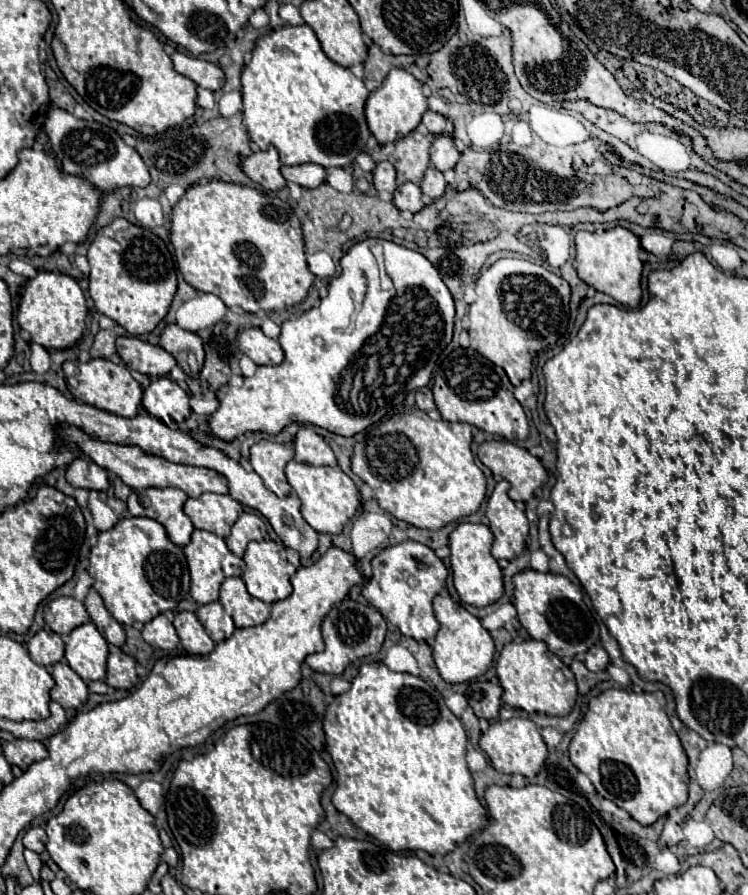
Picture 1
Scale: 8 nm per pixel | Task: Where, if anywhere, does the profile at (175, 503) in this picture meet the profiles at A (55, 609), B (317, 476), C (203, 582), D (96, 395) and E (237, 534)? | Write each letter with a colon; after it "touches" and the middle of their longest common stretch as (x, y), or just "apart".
A: apart
B: apart
C: touches (190, 538)
D: apart
E: apart

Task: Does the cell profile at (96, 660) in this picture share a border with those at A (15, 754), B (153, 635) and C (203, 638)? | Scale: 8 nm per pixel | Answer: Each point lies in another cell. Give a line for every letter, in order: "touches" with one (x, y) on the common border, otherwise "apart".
A: apart
B: apart
C: apart

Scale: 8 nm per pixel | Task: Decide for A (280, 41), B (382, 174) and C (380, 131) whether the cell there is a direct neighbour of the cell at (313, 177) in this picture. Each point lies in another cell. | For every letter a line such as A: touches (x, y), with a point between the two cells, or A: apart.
A: touches (304, 163)
B: apart
C: apart

